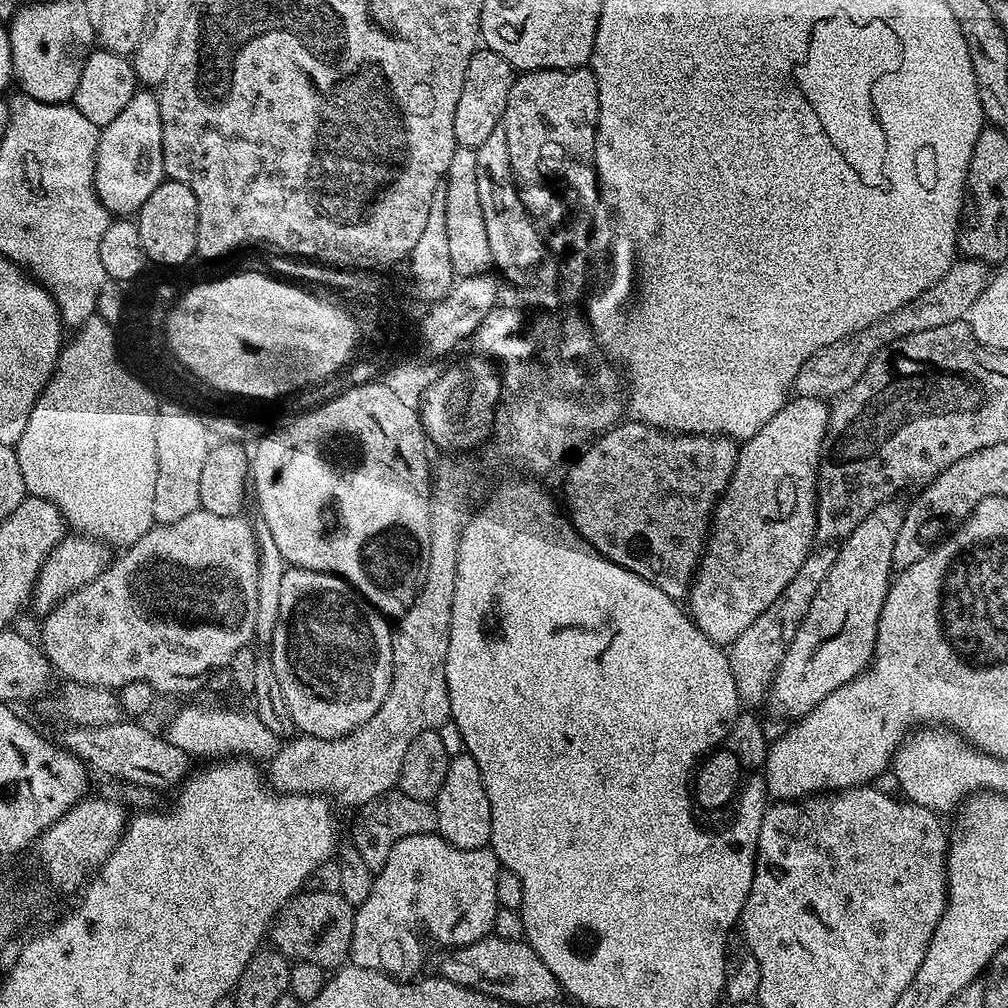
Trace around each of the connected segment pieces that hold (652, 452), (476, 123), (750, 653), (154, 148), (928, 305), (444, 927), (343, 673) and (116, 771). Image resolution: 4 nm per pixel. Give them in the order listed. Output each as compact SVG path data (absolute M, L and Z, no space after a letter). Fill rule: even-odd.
M621 422L616 427L608 429L599 438L593 439L587 448L588 452L582 453L573 462L572 469L569 470L568 477L564 480L565 501L563 500L563 503L566 505L567 515L576 528L576 533L590 546L594 546L594 550L601 552L610 562L638 574L638 578L646 578L646 582L658 586L658 590L662 590L662 594L666 594L672 600L683 601L688 595L688 589L692 587L692 577L696 574L696 566L700 563L701 556L704 555L704 545L710 531L712 513L715 512L716 504L724 495L724 491L728 489L728 483L734 474L738 451L737 441L729 440L726 436L672 435L661 432L658 428L651 428L648 424Z
M481 47L470 58L470 66L466 66L466 82L462 82L462 95L458 98L458 106L454 106L454 138L462 147L476 149L486 142L486 137L501 127L508 95L517 73L510 62L502 58L502 54L494 54L489 48Z
M820 546L809 552L806 562L798 566L798 574L790 578L786 590L782 590L782 594L774 598L774 603L758 614L758 619L743 634L738 634L738 638L727 649L730 674L734 674L734 686L738 690L741 705L763 705L767 701L778 666L794 642L794 634L798 634L798 626L802 626L802 618L806 618L814 602L814 594L818 594L822 582L826 582L826 574L830 574L835 557L836 548L832 546Z
M138 90L126 105L126 110L100 129L100 141L94 162L96 193L100 205L113 217L128 218L139 213L140 207L164 183L162 158L162 118L160 98L155 91Z
M957 259L946 275L930 290L918 294L914 302L902 305L894 314L884 316L878 322L842 338L838 342L830 342L818 354L814 354L801 366L796 375L794 392L796 396L818 396L821 398L838 398L870 366L870 362L886 346L898 342L898 338L906 338L906 334L918 334L922 330L935 330L937 326L947 326L950 322L958 322L967 317L969 310L978 300L978 294L987 286L990 279L989 265L983 260Z
M430 832L402 838L402 842L390 850L386 866L375 873L369 897L356 908L354 938L348 951L351 963L355 967L382 972L393 978L412 978L417 975L415 972L424 960L420 928L425 928L438 943L445 944L448 950L478 942L478 938L489 935L498 907L494 882L501 867L491 847L462 850L454 847L443 836Z
M289 567L282 578L282 606L270 645L274 671L295 727L303 735L337 740L368 723L392 685L392 634L389 621L340 576Z
M121 722L97 728L69 727L62 741L64 751L77 756L93 773L101 772L104 778L136 783L157 790L175 789L189 775L190 757L180 749L179 743L155 736L140 722ZM172 742L172 744L171 744Z

